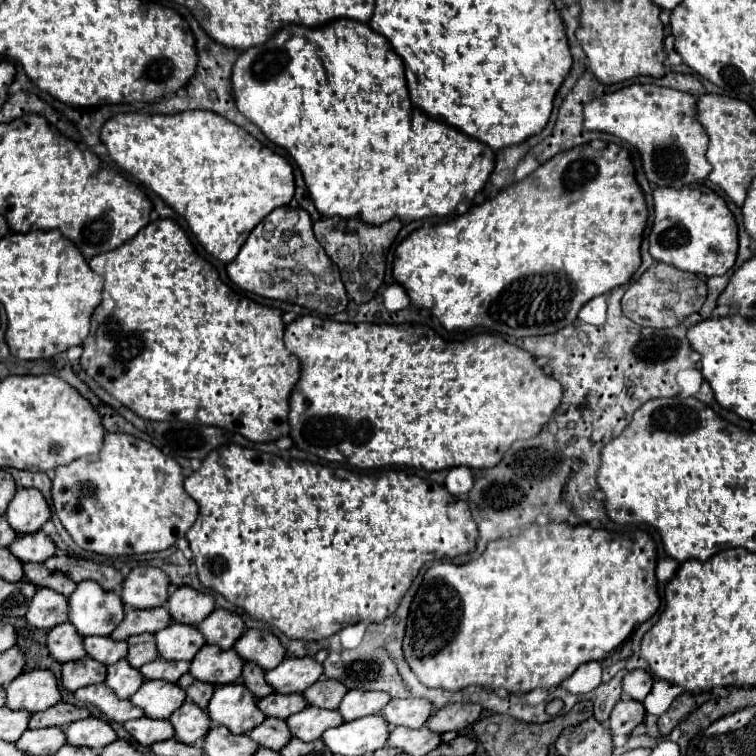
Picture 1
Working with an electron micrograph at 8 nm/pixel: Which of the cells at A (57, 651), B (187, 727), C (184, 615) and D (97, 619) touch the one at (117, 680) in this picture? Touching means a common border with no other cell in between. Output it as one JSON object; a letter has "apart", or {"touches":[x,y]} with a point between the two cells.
{"A":"apart","B":"apart","C":"apart","D":"apart"}

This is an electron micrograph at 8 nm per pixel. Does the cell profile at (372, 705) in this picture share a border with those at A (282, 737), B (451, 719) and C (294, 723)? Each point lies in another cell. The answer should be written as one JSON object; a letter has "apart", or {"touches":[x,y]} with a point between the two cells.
{"A":"apart","B":"apart","C":{"touches":[341,715]}}

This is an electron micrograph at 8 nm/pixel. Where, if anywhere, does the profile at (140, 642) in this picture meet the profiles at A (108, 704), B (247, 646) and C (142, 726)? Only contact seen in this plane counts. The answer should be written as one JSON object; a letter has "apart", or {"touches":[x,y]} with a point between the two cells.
{"A":"apart","B":"apart","C":"apart"}

